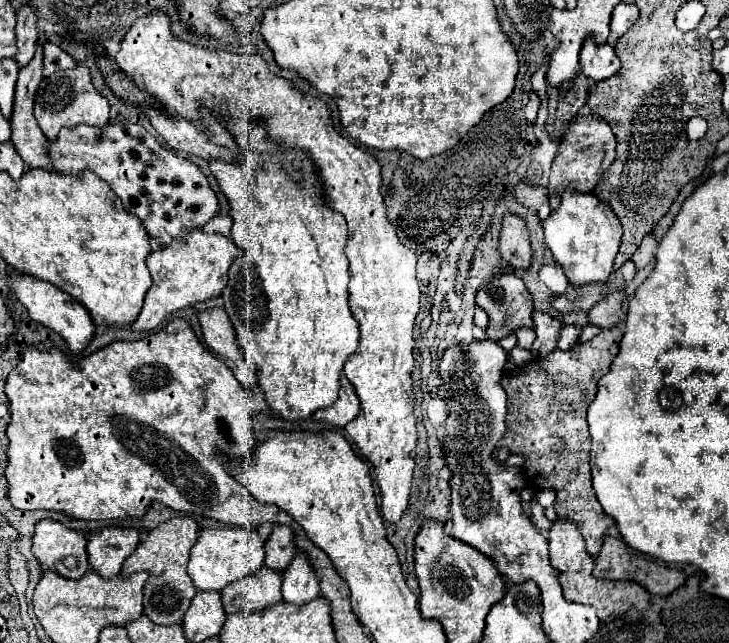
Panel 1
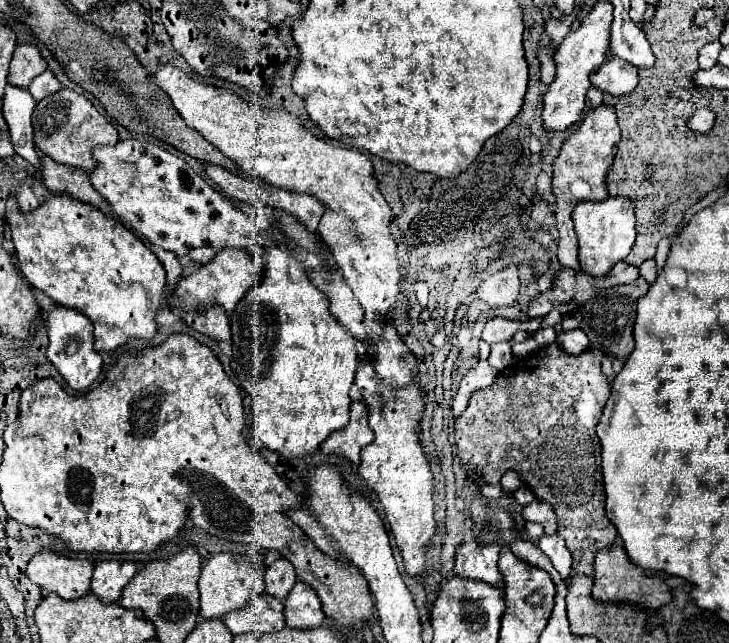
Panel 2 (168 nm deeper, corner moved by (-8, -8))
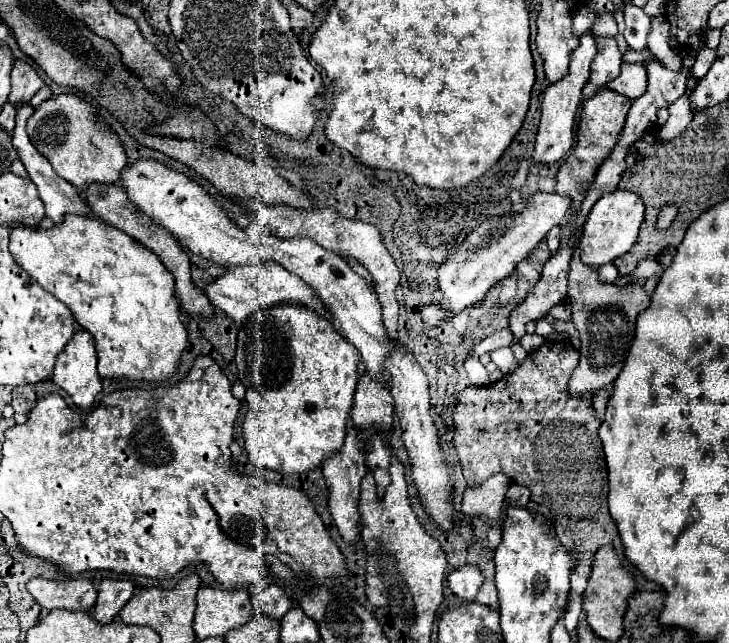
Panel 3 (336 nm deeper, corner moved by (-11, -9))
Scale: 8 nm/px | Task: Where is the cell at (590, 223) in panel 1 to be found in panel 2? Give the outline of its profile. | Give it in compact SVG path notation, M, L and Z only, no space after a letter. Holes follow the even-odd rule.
M609 196L603 202L581 202L573 210L575 234L579 240L581 272L589 276L607 276L607 272L631 252L635 242L633 202L623 196Z

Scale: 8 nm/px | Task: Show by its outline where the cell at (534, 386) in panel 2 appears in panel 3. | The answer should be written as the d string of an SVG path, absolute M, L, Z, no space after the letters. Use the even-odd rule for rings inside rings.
M546 341L542 347L534 349L528 353L528 357L522 361L522 365L510 373L510 375L504 375L500 381L492 383L492 385L486 385L486 387L466 387L458 393L456 397L456 407L454 407L454 447L456 447L456 453L460 457L460 463L462 463L462 471L464 471L464 479L468 483L468 487L478 487L482 481L486 481L488 477L496 475L496 473L504 473L506 477L510 477L514 483L518 485L524 485L532 491L532 501L534 503L540 503L544 505L550 515L554 517L554 527L556 527L556 535L558 539L572 551L572 555L576 557L576 567L574 571L578 575L584 575L588 577L590 575L590 569L592 569L592 561L594 561L594 553L604 547L604 545L610 545L612 539L618 535L616 531L616 523L614 519L610 517L608 513L608 505L606 505L606 493L608 493L608 481L606 481L606 461L604 461L604 452L602 449L602 441L598 437L598 419L594 417L594 409L592 409L592 397L586 395L582 399L574 399L570 393L568 393L568 377L572 375L572 369L576 367L578 363L578 351L572 347L570 341Z

